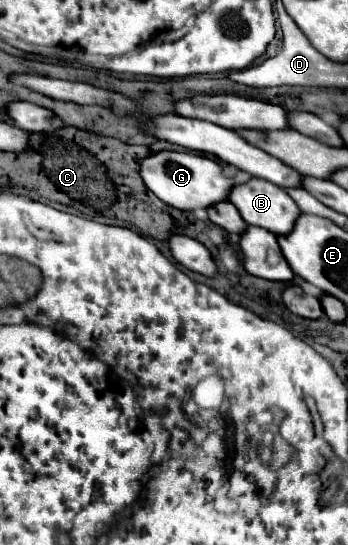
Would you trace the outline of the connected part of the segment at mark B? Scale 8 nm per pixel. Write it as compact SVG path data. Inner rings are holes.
M256 177L248 179L246 183L236 183L228 193L228 201L238 209L244 223L262 227L276 235L284 235L286 231L290 231L292 223L296 221L296 215L300 213L296 203L286 195L286 191L282 187L276 187L274 183L268 183L268 181L256 179Z

